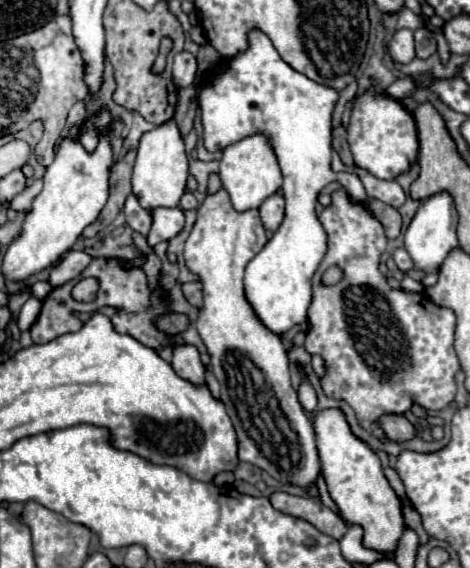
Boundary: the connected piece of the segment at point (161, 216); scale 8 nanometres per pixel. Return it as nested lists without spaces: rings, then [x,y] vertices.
[[[158,207],[152,211],[152,229],[148,233],[148,245],[154,247],[156,243],[160,241],[168,241],[172,237],[176,237],[182,227],[184,227],[184,213],[182,209],[164,209],[164,207]]]

